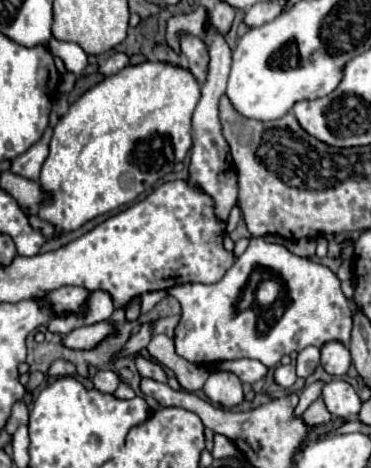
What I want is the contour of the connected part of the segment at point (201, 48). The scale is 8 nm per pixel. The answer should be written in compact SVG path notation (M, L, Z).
M179 33L179 43L181 43L181 53L187 57L187 69L193 73L193 77L203 83L205 81L205 71L209 65L209 55L207 55L207 45L193 35Z

